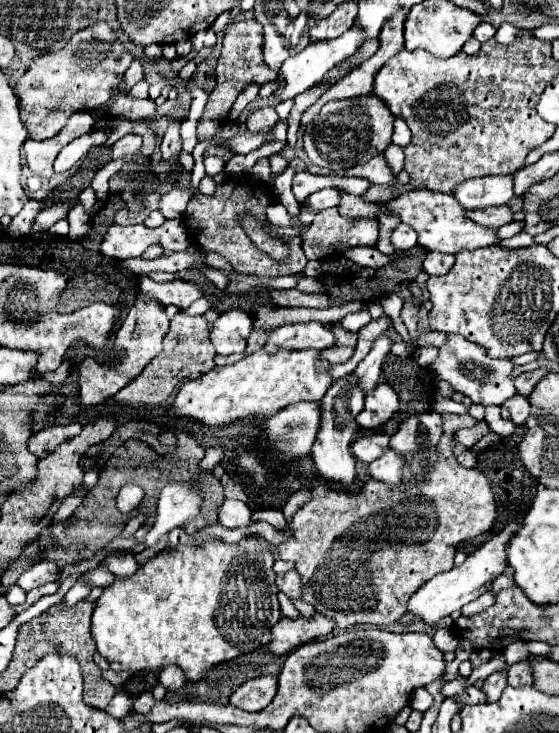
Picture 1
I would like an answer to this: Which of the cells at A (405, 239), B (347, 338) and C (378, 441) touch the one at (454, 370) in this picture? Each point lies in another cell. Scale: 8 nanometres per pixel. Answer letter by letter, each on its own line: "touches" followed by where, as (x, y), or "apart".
A: apart
B: apart
C: apart

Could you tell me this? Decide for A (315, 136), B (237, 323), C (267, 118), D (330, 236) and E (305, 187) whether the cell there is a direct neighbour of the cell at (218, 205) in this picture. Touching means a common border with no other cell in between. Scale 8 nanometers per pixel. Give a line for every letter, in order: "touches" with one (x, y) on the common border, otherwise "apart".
A: apart
B: apart
C: apart
D: touches (303, 248)
E: apart

